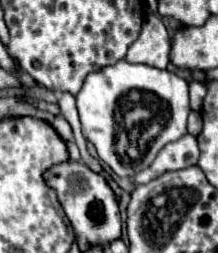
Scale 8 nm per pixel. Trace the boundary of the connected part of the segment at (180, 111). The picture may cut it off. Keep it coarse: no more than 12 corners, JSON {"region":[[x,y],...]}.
{"region":[[127,61],[77,93],[85,137],[135,177],[187,133],[189,87]]}

